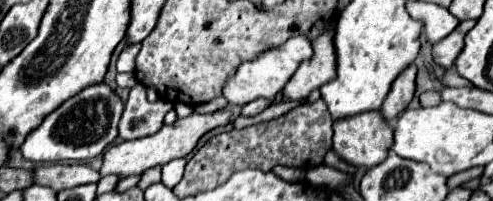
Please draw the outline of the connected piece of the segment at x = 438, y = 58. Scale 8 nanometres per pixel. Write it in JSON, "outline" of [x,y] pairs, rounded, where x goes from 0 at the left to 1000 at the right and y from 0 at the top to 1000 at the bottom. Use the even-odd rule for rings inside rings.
{"outline":[[[959,95],[935,104],[915,174],[907,174],[903,194],[895,194],[895,204],[886,204],[886,214],[878,224],[878,294],[882,294],[882,313],[886,313],[890,333],[903,333],[903,343],[919,333],[927,274],[935,264],[939,224],[943,224],[943,204],[939,204],[943,174],[947,174],[959,134],[963,134],[963,104],[959,104]]]}

